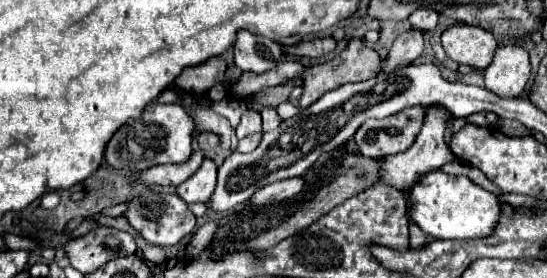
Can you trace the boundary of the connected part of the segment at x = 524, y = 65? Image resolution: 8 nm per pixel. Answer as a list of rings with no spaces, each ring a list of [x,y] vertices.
[[[500,45],[484,71],[486,89],[498,97],[518,97],[530,79],[530,55],[520,45]]]

